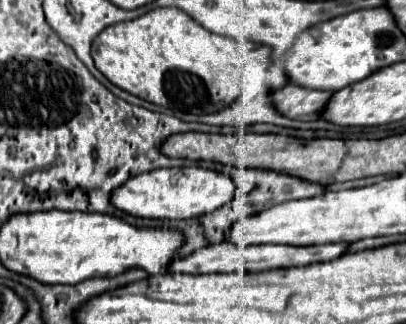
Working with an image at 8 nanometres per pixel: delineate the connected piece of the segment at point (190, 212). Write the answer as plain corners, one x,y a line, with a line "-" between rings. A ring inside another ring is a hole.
173,167
155,169
137,177
131,177
123,187
111,193
111,203
115,209
143,219
191,219
219,209
229,203
241,191
239,183
223,173
203,169
203,167

